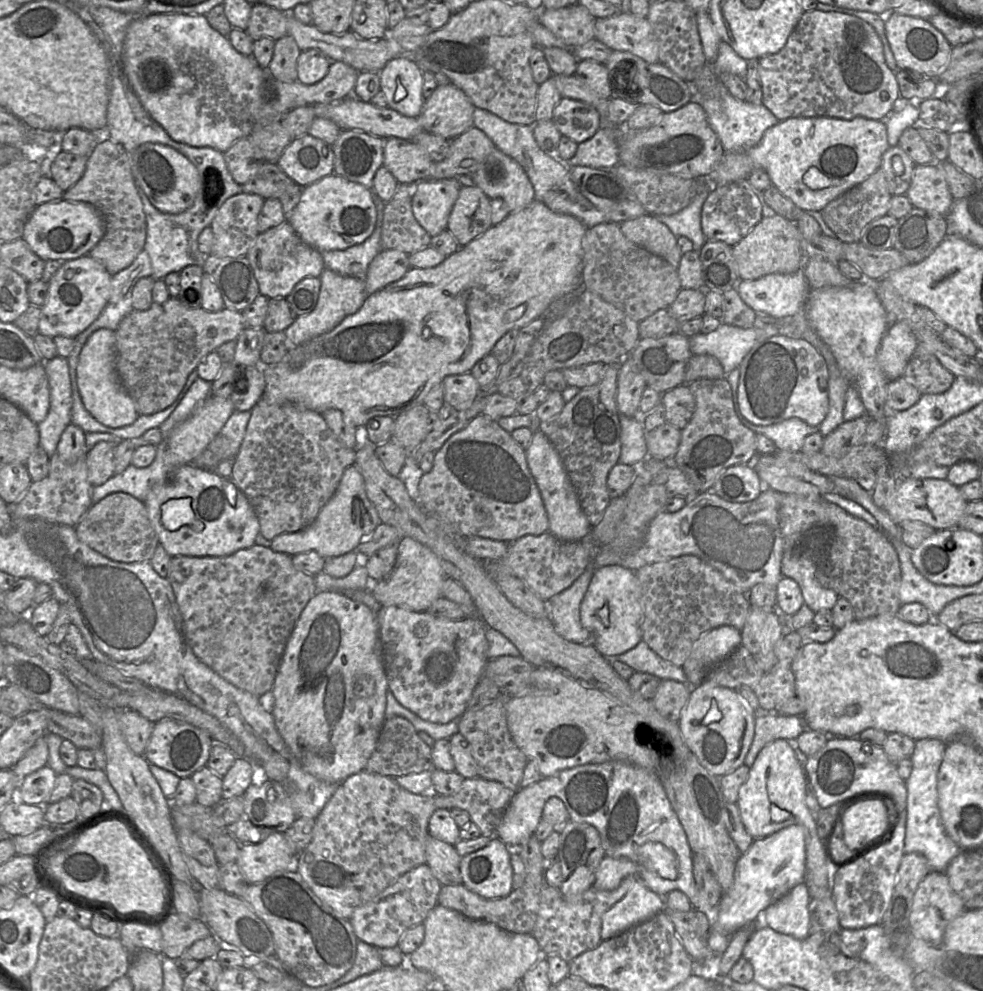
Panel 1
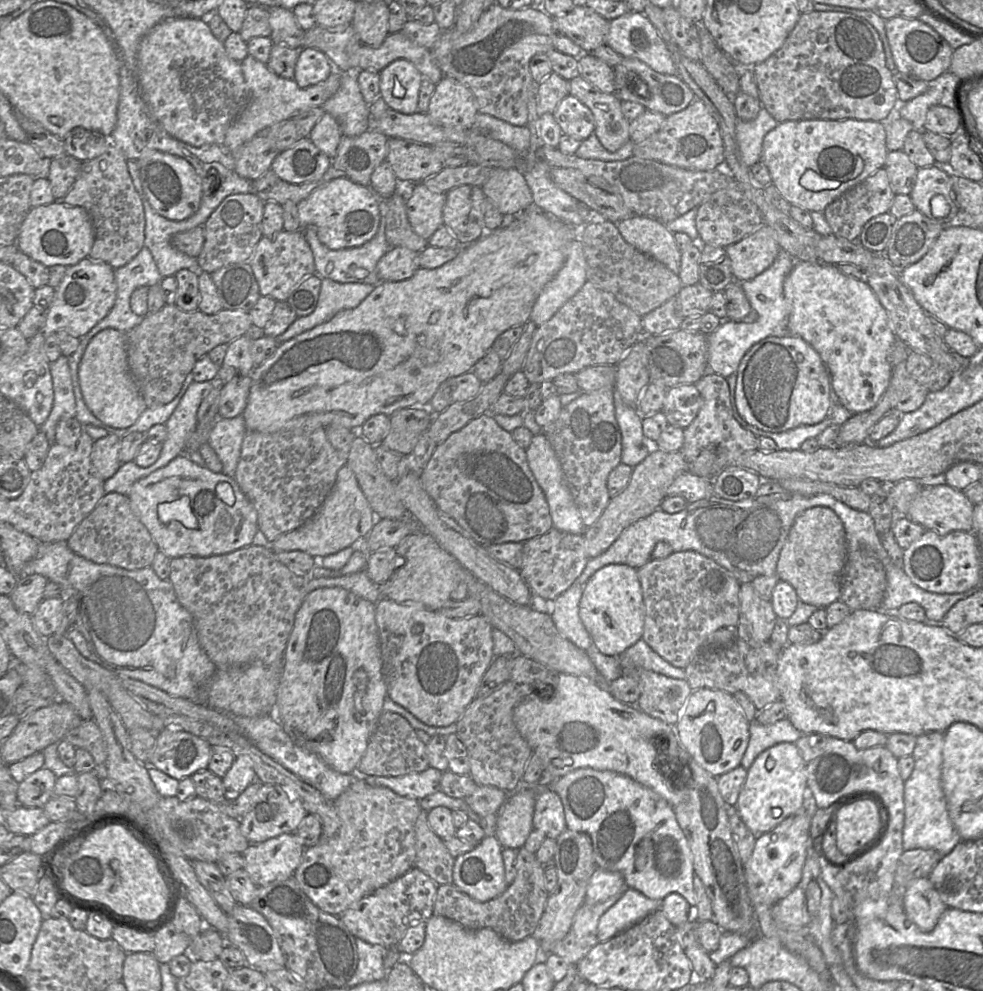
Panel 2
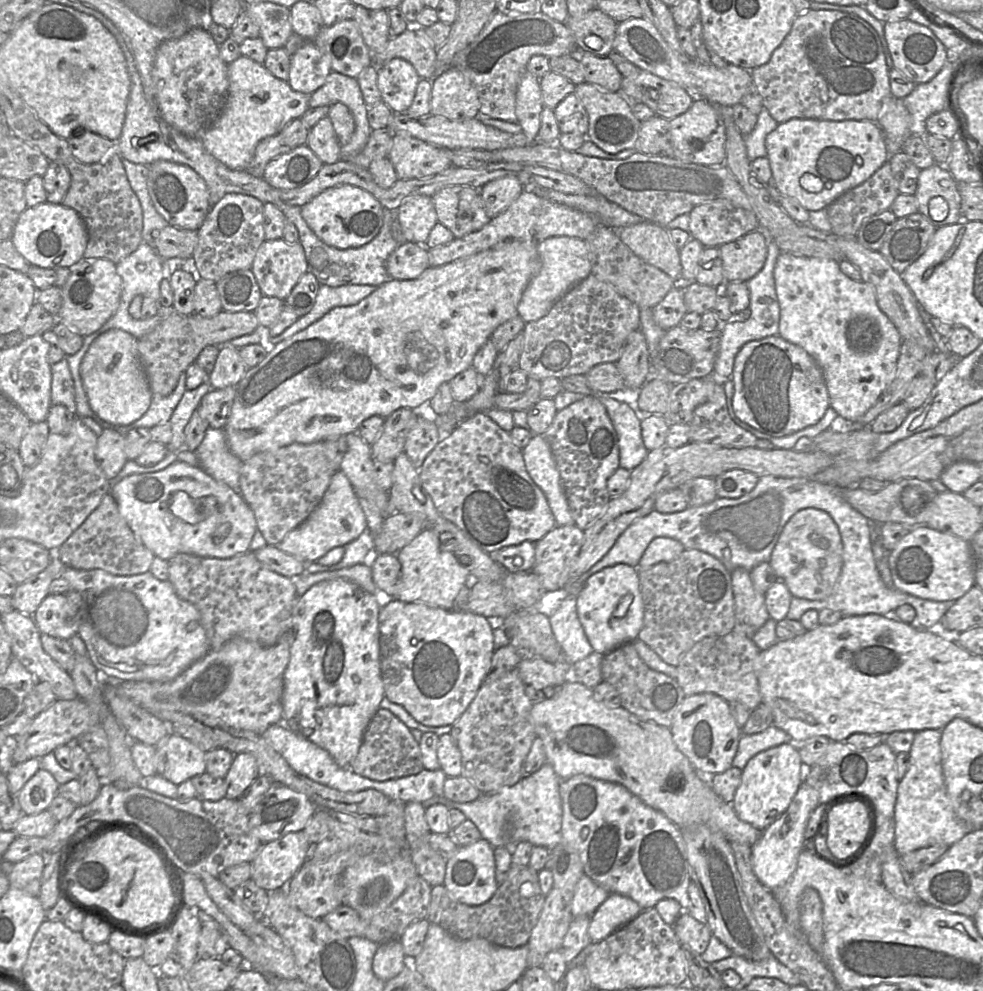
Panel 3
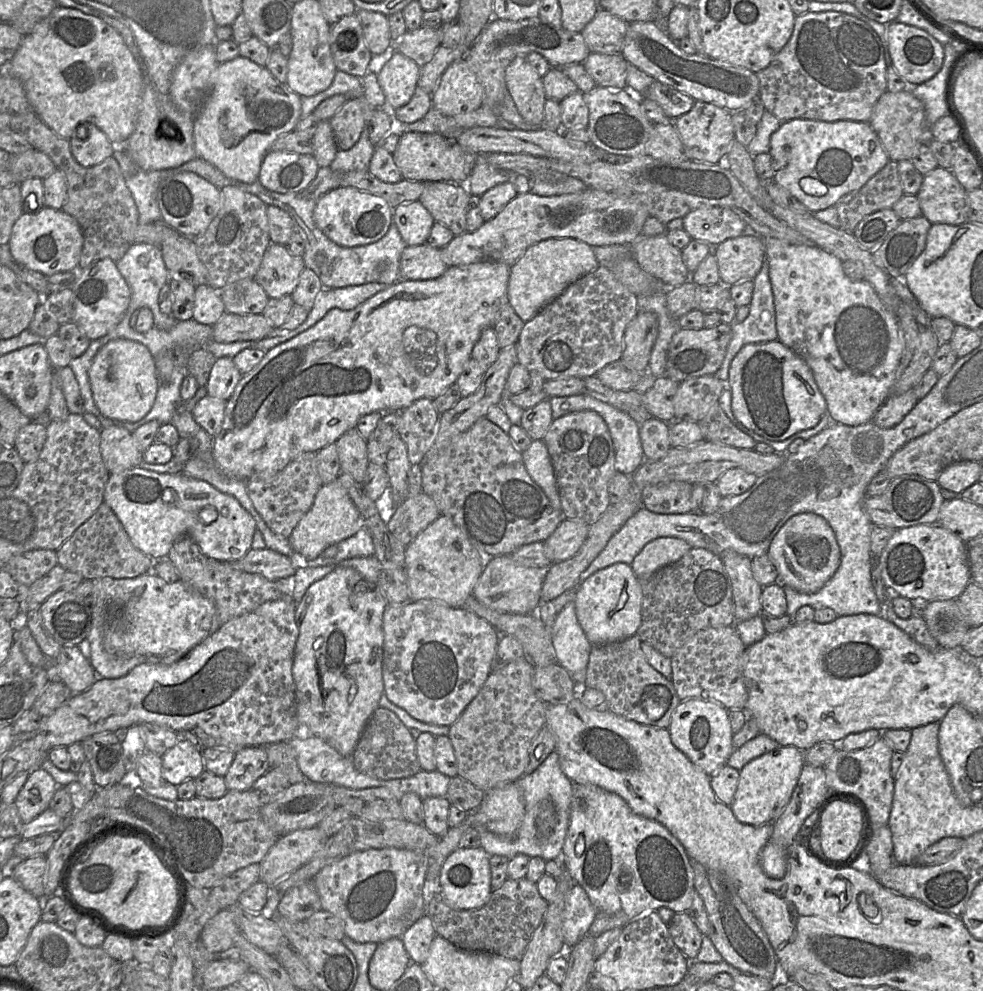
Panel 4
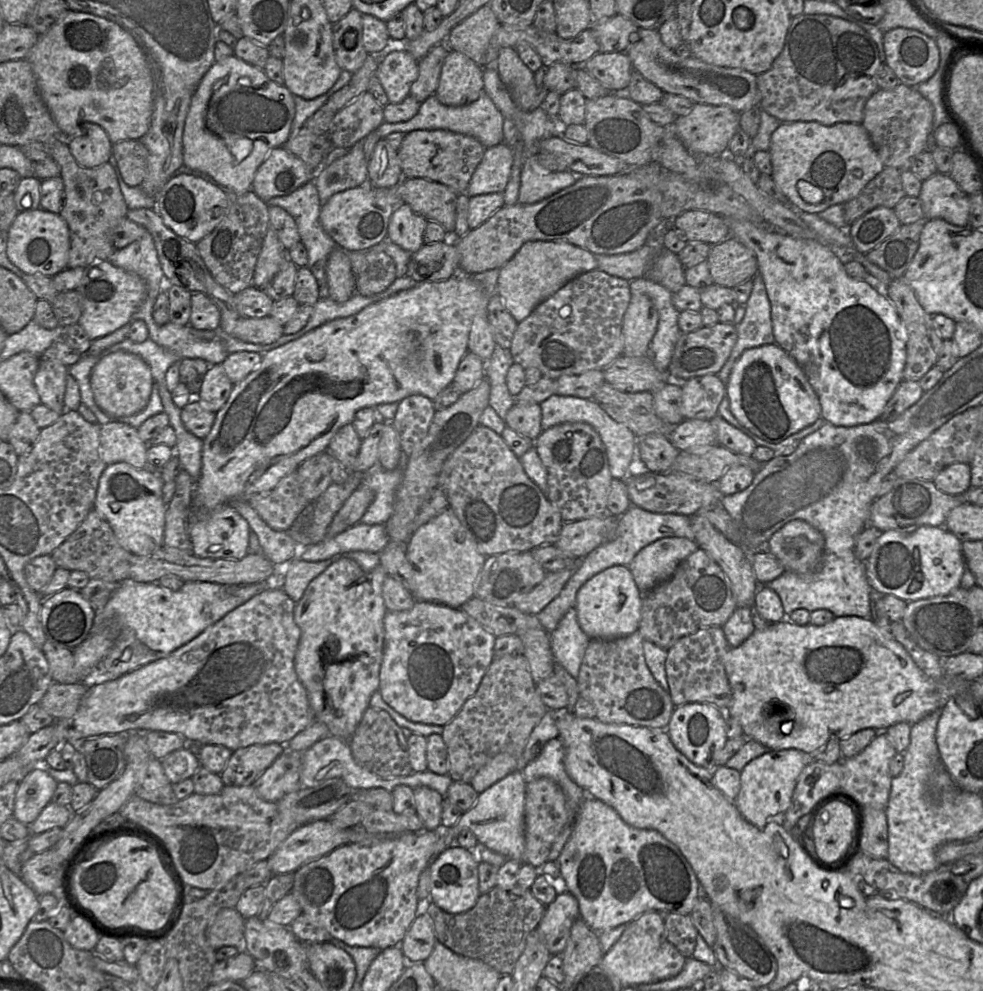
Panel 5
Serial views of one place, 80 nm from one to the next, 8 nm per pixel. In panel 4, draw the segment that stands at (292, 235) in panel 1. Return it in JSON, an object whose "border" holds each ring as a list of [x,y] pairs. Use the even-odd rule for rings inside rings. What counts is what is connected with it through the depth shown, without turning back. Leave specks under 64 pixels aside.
{"border":[[[270,243],[266,248],[255,280],[270,298],[289,296],[299,283],[304,259],[294,256],[286,245]]]}

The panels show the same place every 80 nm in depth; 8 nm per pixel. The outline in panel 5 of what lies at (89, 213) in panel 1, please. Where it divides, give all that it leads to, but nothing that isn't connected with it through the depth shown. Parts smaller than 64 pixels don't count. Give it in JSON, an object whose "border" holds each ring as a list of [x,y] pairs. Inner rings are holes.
{"border":[[[44,209],[20,212],[7,234],[6,253],[9,260],[26,274],[53,277],[67,268],[70,250],[70,231],[60,214]]]}

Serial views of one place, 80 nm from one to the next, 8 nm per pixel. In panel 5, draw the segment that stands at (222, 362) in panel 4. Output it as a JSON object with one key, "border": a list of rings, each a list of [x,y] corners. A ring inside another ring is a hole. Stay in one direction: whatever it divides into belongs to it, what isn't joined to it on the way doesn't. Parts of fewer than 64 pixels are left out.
{"border":[[[221,364],[210,365],[197,394],[201,406],[217,413],[226,403],[234,384],[228,378]]]}

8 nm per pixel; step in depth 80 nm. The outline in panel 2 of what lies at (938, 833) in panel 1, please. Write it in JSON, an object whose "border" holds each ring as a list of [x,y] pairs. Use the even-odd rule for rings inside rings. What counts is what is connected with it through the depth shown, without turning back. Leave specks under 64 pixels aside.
{"border":[[[930,732],[916,737],[912,752],[913,771],[904,781],[905,818],[902,832],[903,850],[933,849],[941,857],[949,854],[962,841],[947,810],[942,789],[941,767],[944,732]]]}

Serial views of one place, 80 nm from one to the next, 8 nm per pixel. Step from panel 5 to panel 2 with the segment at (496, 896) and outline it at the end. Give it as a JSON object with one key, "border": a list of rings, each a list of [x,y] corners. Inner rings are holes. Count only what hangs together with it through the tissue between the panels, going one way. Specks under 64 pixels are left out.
{"border":[[[523,847],[517,850],[517,853],[516,877],[500,896],[486,902],[479,902],[453,884],[438,885],[434,914],[451,919],[466,929],[490,928],[512,942],[521,941],[533,935],[549,895],[544,883],[544,865],[537,860],[535,853]]]}

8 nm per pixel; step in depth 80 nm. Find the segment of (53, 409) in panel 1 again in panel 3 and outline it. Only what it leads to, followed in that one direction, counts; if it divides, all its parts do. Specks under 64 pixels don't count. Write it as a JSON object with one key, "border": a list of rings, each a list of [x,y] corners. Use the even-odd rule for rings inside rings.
{"border":[[[67,359],[51,365],[51,404],[63,405],[72,414],[77,413],[75,389]]]}

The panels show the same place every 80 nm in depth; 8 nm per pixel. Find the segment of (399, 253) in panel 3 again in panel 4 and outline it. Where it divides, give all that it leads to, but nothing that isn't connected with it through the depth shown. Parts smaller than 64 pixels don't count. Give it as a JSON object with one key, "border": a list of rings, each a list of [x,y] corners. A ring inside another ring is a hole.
{"border":[[[428,242],[404,248],[400,259],[402,279],[430,280],[444,274],[447,265],[443,262],[440,249]]]}

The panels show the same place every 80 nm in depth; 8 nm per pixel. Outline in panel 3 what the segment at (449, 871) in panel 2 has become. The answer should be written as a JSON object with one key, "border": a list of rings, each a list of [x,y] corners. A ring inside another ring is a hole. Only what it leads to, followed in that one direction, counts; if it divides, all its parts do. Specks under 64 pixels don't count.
{"border":[[[419,802],[404,804],[408,854],[418,874],[432,887],[443,884],[447,859],[435,852],[429,844],[431,832],[425,819],[425,808]]]}

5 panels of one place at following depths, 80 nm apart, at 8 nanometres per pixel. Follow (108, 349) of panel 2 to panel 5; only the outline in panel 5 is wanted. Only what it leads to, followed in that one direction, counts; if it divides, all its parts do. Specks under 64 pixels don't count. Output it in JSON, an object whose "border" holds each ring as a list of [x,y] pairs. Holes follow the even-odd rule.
{"border":[[[116,351],[102,357],[92,368],[90,385],[98,406],[113,416],[131,416],[148,404],[154,381],[147,363],[138,355]]]}

